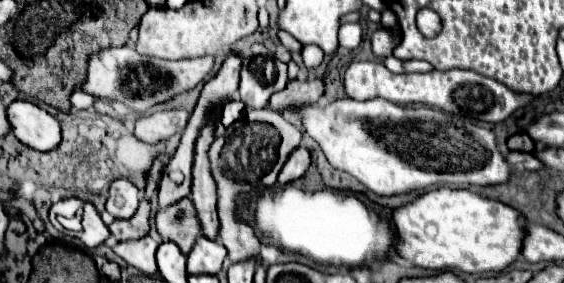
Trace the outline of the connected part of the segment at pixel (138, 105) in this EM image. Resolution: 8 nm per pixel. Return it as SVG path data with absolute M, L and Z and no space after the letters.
M121 46L121 48L107 48L89 60L87 80L79 86L97 98L111 98L123 102L131 112L145 112L147 108L167 102L169 98L195 88L203 78L211 72L213 56L203 58L189 58L189 60L159 60L139 56L135 48Z

